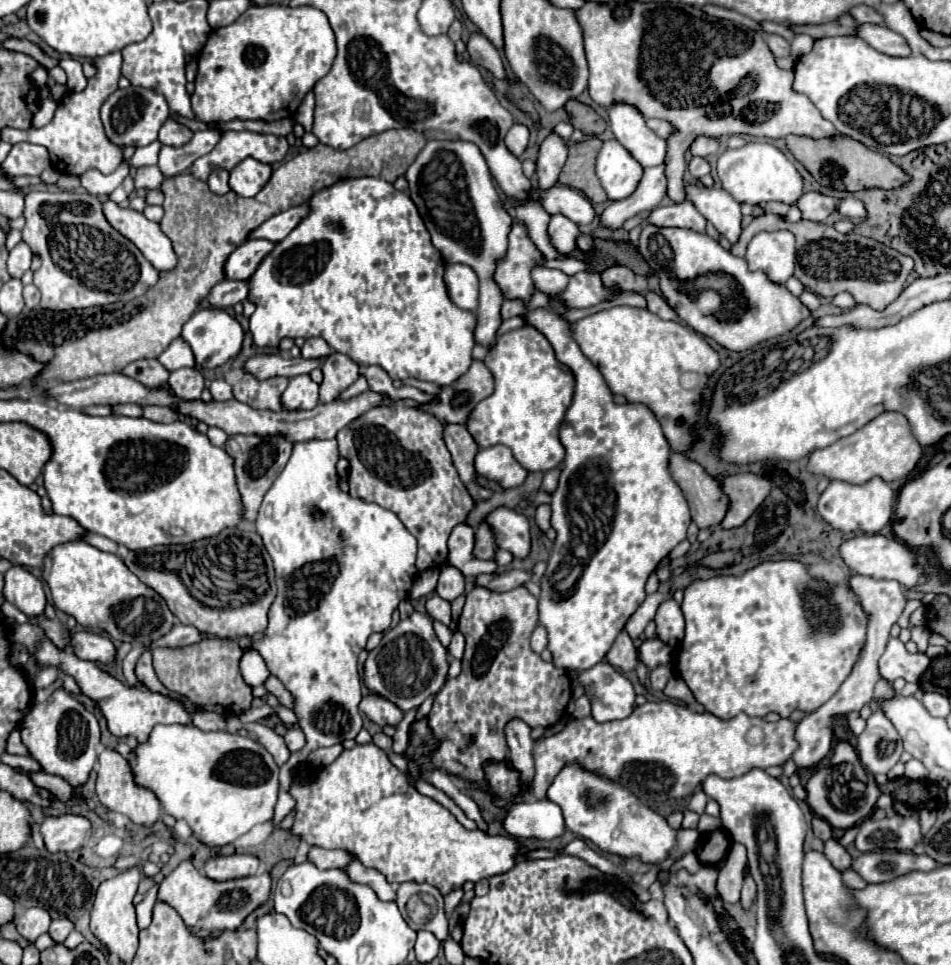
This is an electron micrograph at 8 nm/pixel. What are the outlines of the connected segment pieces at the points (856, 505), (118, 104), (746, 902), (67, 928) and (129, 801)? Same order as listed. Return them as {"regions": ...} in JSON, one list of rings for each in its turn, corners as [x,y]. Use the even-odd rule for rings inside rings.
{"regions":[[[[873,477],[863,485],[853,485],[847,481],[831,481],[829,487],[821,493],[817,509],[819,509],[821,517],[839,531],[845,531],[845,533],[851,533],[851,531],[879,533],[893,519],[895,501],[897,501],[897,493],[881,477]]],[[[127,87],[127,89],[117,89],[101,107],[101,121],[105,125],[105,133],[107,137],[119,145],[149,145],[157,139],[157,133],[161,129],[161,125],[171,117],[169,105],[165,101],[165,97],[161,97],[161,93],[153,91],[153,89],[137,89],[137,87]]],[[[747,877],[743,881],[743,889],[741,889],[741,907],[749,909],[753,905],[753,901],[755,901],[755,895],[757,895],[757,885],[755,885],[755,881],[751,877]]],[[[59,917],[59,919],[55,919],[55,921],[51,923],[49,933],[51,933],[51,937],[53,937],[57,943],[63,943],[65,937],[67,937],[73,929],[75,929],[75,925],[73,925],[67,917]]],[[[103,749],[97,761],[97,795],[101,803],[105,803],[109,809],[119,811],[127,815],[133,823],[139,825],[153,825],[159,819],[159,801],[155,793],[149,793],[149,789],[141,789],[137,781],[133,781],[133,771],[129,769],[129,761],[121,757],[115,749]]]]}

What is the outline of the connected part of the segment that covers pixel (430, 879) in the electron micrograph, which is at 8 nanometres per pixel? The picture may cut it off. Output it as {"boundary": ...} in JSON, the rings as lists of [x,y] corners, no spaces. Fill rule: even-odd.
{"boundary":[[[367,743],[367,745],[355,745],[353,749],[345,749],[331,765],[329,769],[323,767],[323,769],[317,769],[315,775],[313,775],[313,783],[311,785],[303,785],[303,779],[309,775],[309,771],[305,769],[297,769],[295,771],[295,781],[293,781],[293,787],[291,787],[291,795],[293,799],[297,801],[295,805],[295,823],[293,823],[293,833],[295,835],[301,835],[309,845],[319,845],[319,847],[325,847],[325,849],[345,849],[349,853],[353,853],[365,867],[373,867],[373,869],[379,869],[389,883],[405,883],[405,881],[417,881],[417,883],[431,883],[435,885],[443,895],[449,893],[451,889],[455,887],[461,887],[465,881],[481,881],[481,879],[489,879],[489,877],[495,877],[495,875],[501,875],[501,873],[507,873],[509,869],[513,869],[513,865],[517,863],[517,857],[521,853],[521,843],[513,837],[507,837],[507,835],[489,835],[489,833],[483,833],[481,829],[465,829],[445,807],[441,807],[439,803],[435,803],[433,799],[421,795],[413,785],[409,785],[407,777],[389,761],[387,753],[383,749],[379,749],[377,745],[373,743]]]}

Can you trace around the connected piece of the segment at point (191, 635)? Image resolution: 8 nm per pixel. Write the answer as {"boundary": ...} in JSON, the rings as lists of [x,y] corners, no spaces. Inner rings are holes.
{"boundary":[[[177,623],[167,635],[153,641],[149,645],[149,649],[155,649],[155,647],[183,647],[183,645],[193,645],[193,643],[199,643],[199,641],[201,641],[201,633],[193,625]]]}

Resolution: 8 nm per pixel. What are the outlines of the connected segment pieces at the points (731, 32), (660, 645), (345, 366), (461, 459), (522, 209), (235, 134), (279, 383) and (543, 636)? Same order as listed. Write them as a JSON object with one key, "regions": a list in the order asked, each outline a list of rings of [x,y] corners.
{"regions":[[[[615,1],[615,3],[585,3],[577,11],[577,19],[583,27],[585,35],[585,53],[589,61],[589,95],[595,103],[609,107],[617,105],[617,101],[633,105],[639,109],[643,117],[657,117],[663,121],[669,121],[673,125],[673,133],[667,137],[667,159],[665,159],[665,177],[667,177],[667,197],[673,203],[681,203],[685,199],[685,181],[683,181],[683,155],[689,149],[691,141],[697,135],[715,135],[715,137],[725,137],[725,135],[751,135],[757,139],[785,139],[787,135],[803,135],[803,137],[837,137],[837,129],[831,121],[825,121],[821,117],[821,111],[809,101],[809,97],[795,93],[791,89],[793,83],[793,71],[783,71],[775,65],[773,53],[769,51],[765,39],[761,37],[759,31],[747,29],[743,25],[737,25],[733,21],[725,19],[715,19],[705,15],[701,9],[695,9],[691,5],[675,5],[675,3],[639,3],[639,1]]],[[[657,637],[655,639],[645,639],[639,645],[639,659],[641,659],[641,663],[647,665],[647,669],[655,669],[661,663],[669,665],[671,663],[671,653],[673,653],[673,649],[669,645],[665,645],[663,641],[659,641]]],[[[331,353],[323,363],[321,371],[323,371],[323,383],[319,399],[323,403],[335,401],[359,377],[359,365],[343,353]]],[[[445,423],[445,445],[451,451],[451,457],[453,457],[453,463],[455,463],[457,471],[459,471],[459,477],[467,485],[471,497],[475,501],[489,499],[491,497],[491,491],[479,487],[477,481],[475,481],[473,459],[475,459],[475,453],[479,449],[479,445],[475,443],[475,439],[467,431],[467,427],[465,425]]],[[[537,203],[519,205],[519,207],[517,207],[517,217],[519,217],[521,223],[527,225],[531,241],[537,245],[537,249],[539,249],[545,257],[561,259],[561,257],[557,255],[557,251],[549,245],[549,237],[547,237],[549,215],[545,213],[545,209],[541,209],[541,205],[537,205]]],[[[225,131],[217,147],[191,165],[191,173],[197,179],[205,181],[211,167],[223,167],[231,171],[245,157],[253,157],[257,161],[273,165],[287,155],[287,149],[289,143],[285,137],[263,135],[255,131]]],[[[245,371],[233,385],[233,397],[253,409],[283,411],[285,407],[281,405],[281,393],[287,389],[287,381],[287,377],[269,377],[261,381],[253,373]]],[[[537,625],[531,635],[531,649],[535,653],[541,653],[547,647],[547,629],[543,625]]]]}

